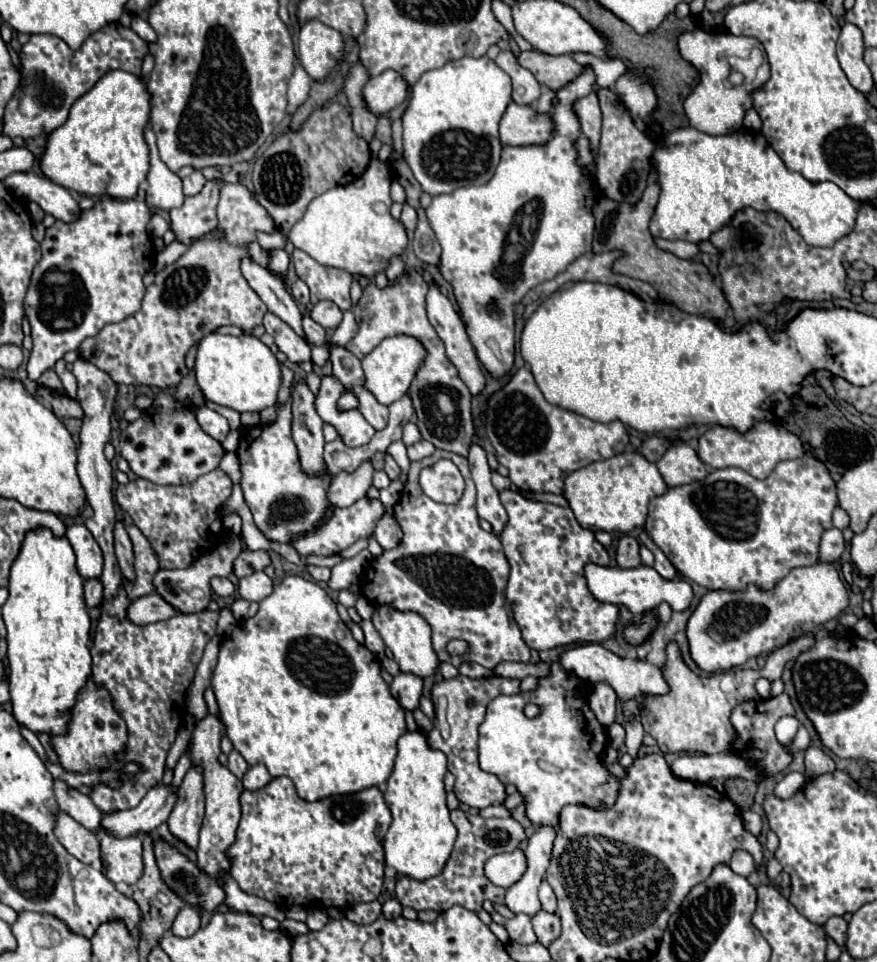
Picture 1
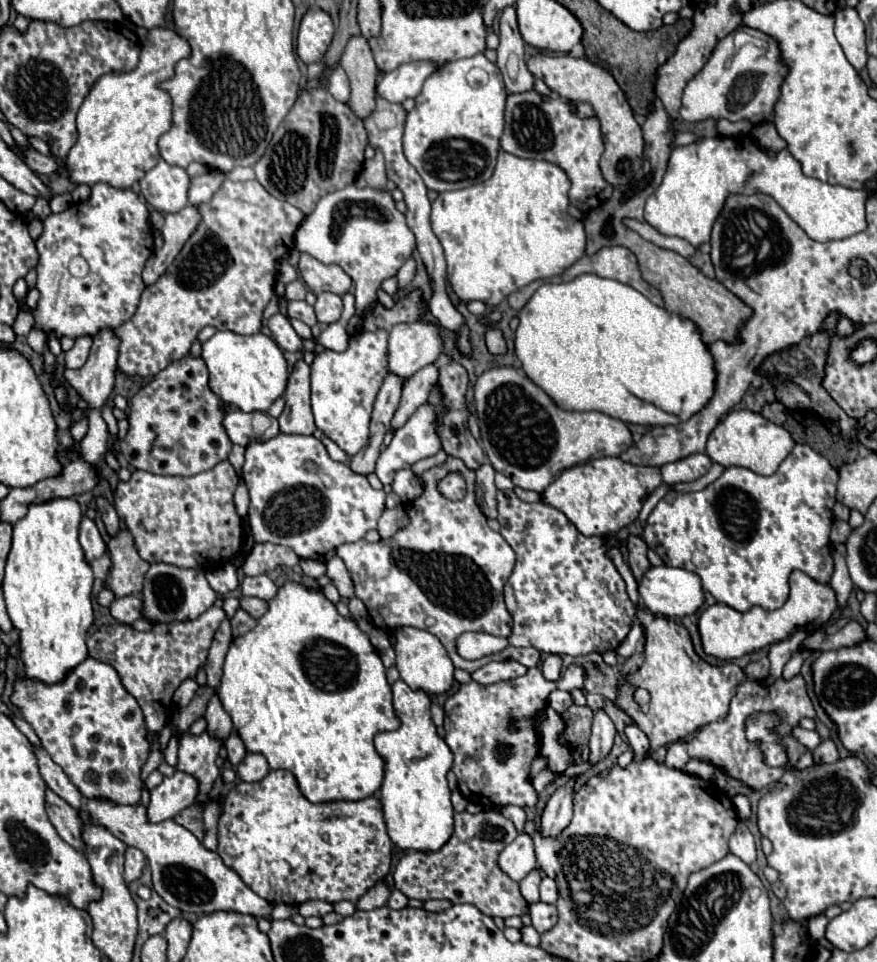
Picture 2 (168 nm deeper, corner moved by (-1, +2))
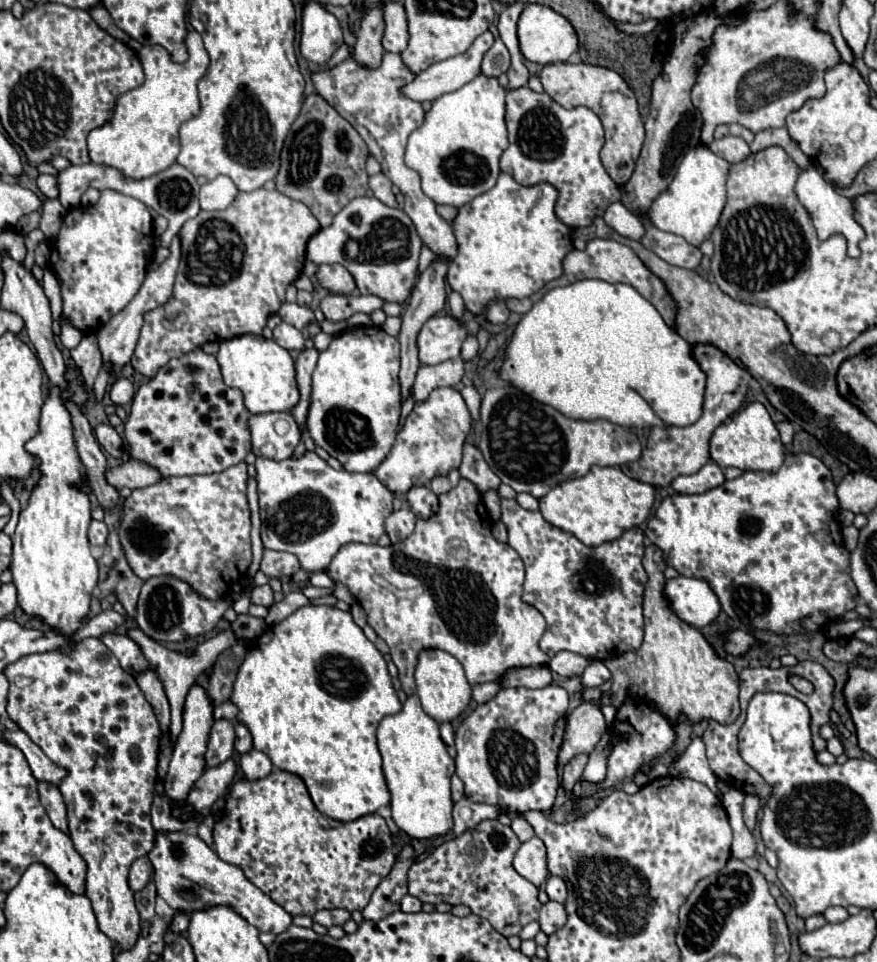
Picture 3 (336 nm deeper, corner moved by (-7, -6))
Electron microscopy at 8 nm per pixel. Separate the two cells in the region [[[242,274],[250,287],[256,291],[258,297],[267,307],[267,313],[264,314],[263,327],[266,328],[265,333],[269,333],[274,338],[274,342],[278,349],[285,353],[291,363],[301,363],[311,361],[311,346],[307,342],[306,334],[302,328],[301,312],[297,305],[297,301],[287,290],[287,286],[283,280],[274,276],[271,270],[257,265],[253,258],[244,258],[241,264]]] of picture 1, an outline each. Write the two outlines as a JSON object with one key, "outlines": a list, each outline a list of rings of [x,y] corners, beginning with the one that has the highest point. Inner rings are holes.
{"outlines":[[[[251,257],[242,260],[241,270],[250,287],[256,291],[267,307],[267,312],[280,317],[301,339],[307,340],[302,328],[301,312],[297,301],[291,293],[286,291],[285,282],[278,276],[274,276],[271,270],[257,265]]],[[[267,312],[264,314],[263,325],[265,333],[272,335],[278,349],[285,353],[291,363],[311,361],[311,346],[307,340],[301,339],[280,317]]]]}

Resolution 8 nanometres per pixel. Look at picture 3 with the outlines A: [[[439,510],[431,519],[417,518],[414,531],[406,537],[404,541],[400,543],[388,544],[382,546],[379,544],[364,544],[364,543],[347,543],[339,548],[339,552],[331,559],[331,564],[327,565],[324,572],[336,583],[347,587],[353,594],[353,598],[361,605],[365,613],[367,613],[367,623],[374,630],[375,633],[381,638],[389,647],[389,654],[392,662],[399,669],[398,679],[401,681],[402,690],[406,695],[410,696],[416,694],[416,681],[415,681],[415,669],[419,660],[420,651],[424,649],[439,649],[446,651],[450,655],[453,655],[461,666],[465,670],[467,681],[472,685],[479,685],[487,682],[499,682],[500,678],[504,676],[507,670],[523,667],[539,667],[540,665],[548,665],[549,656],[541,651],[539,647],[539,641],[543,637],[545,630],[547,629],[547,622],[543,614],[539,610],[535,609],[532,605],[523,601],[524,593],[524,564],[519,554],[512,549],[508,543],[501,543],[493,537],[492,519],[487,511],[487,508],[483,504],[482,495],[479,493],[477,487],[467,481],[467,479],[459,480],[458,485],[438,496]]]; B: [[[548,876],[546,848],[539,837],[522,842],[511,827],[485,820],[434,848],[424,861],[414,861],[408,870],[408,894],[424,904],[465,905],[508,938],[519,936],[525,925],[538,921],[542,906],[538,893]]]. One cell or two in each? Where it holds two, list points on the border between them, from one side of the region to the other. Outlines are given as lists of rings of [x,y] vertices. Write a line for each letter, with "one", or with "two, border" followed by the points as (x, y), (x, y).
A: one
B: two, border (522, 842), (513, 857), (512, 866), (524, 878), (539, 888)

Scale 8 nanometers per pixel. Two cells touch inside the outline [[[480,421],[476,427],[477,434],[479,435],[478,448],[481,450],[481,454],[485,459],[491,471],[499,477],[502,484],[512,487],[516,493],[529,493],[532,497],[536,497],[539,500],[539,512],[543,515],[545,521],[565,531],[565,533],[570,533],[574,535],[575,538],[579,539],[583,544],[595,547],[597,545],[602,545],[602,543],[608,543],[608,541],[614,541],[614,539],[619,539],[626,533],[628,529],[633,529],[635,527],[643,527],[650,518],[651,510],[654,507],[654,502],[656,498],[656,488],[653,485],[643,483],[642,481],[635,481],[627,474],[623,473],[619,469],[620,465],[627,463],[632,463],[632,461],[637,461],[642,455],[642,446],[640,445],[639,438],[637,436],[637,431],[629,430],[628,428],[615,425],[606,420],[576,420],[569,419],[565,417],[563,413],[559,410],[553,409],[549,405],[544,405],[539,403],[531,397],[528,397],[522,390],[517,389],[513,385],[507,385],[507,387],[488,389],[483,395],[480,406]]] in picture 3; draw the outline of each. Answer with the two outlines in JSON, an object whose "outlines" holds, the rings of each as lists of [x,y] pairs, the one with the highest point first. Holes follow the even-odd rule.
{"outlines":[[[[513,385],[488,389],[482,395],[480,408],[480,421],[476,430],[479,435],[478,448],[485,462],[502,484],[512,487],[518,494],[529,493],[537,500],[562,481],[584,477],[594,465],[620,466],[637,461],[642,455],[637,431],[606,420],[569,419],[559,410],[531,399]]],[[[594,465],[584,477],[562,481],[538,499],[539,512],[553,527],[595,547],[619,539],[628,529],[643,527],[651,516],[655,491],[653,485],[631,479],[619,466]]]]}

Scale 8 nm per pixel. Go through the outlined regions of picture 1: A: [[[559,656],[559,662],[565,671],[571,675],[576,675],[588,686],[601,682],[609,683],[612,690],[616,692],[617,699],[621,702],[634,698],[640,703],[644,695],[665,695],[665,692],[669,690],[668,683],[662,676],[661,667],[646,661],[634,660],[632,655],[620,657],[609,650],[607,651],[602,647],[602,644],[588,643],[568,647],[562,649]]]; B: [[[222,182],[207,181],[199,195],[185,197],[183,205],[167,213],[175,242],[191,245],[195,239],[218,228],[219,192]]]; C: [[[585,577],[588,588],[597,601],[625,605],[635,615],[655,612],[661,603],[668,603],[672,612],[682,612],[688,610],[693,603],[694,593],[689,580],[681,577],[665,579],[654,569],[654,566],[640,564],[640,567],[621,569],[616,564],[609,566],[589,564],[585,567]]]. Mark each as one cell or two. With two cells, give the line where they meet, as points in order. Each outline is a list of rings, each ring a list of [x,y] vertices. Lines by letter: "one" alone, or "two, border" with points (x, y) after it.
A: one
B: one
C: one

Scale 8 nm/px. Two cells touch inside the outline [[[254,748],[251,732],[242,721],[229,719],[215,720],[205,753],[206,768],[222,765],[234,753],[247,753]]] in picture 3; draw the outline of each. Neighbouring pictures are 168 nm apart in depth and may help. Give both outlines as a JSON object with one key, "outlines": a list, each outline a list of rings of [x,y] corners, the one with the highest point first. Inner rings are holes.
{"outlines":[[[[217,719],[215,720],[205,753],[206,768],[215,768],[222,765],[226,759],[232,758],[235,753],[234,743],[236,734],[234,731],[234,720]]],[[[236,720],[234,722],[234,731],[236,734],[236,739],[234,743],[235,753],[239,755],[242,753],[247,753],[250,749],[254,748],[251,732],[242,721]]]]}

